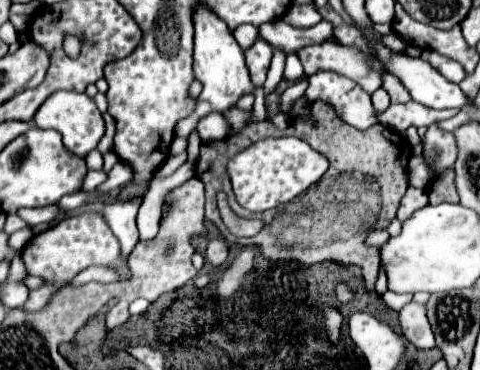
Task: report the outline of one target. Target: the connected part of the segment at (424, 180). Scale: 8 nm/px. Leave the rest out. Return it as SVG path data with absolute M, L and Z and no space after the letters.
M423 142L414 146L412 151L408 164L410 186L423 189L428 186L432 176L432 170L422 155Z

